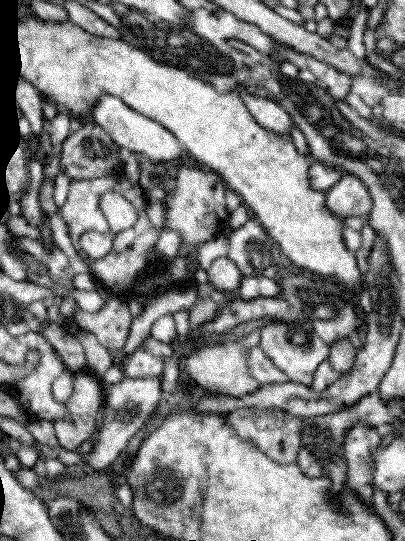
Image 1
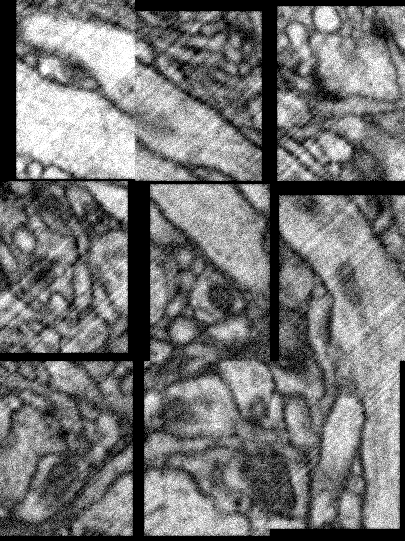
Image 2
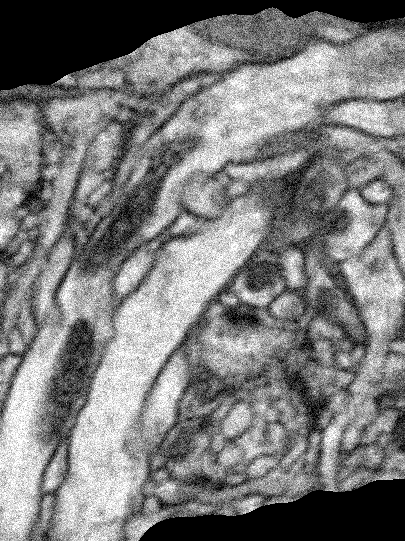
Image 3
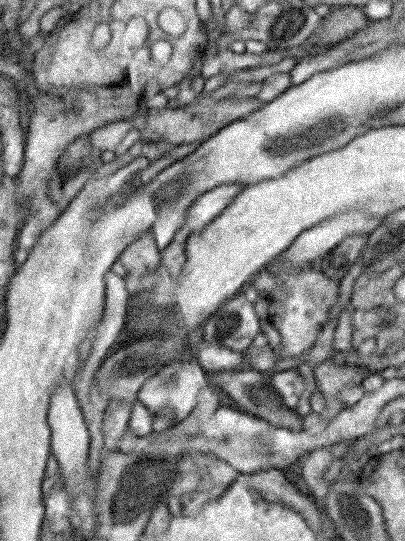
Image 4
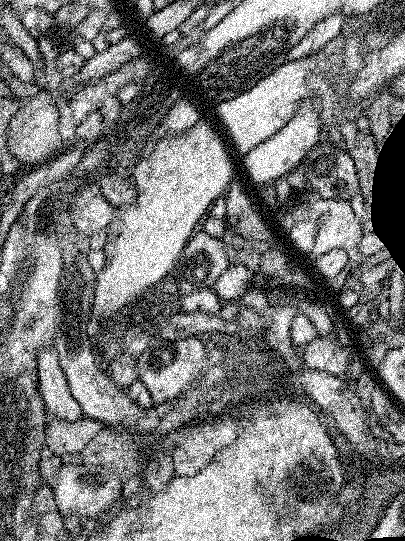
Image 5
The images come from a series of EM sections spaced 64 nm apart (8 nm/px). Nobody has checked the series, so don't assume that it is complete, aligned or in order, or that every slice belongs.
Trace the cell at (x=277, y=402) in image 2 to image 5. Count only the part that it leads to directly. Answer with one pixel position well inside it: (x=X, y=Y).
(x=137, y=392)

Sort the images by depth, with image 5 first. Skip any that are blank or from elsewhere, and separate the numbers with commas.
5, 1, 3, 4, 2

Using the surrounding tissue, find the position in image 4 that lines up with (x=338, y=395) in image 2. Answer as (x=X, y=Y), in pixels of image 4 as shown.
(x=74, y=399)

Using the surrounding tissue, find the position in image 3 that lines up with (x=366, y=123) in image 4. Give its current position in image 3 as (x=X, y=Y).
(x=64, y=426)

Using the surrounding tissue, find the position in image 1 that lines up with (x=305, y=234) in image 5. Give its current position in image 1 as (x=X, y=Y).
(x=114, y=211)

